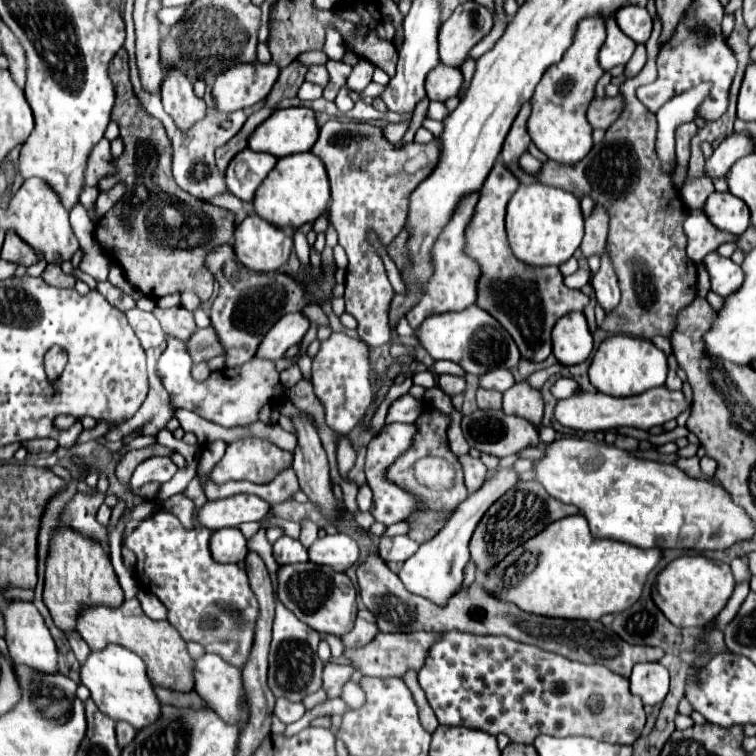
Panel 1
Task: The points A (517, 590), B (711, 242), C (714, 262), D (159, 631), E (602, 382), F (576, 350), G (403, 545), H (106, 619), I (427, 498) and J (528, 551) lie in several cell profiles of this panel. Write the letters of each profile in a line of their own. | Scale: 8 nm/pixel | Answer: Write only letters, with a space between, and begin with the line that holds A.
A J
B
C
D H
E
F
G
I

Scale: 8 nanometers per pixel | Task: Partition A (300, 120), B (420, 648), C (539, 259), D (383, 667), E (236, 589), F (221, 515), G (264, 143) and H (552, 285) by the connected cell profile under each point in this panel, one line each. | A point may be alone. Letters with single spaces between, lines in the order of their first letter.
A G
B D
C
E
F
H

